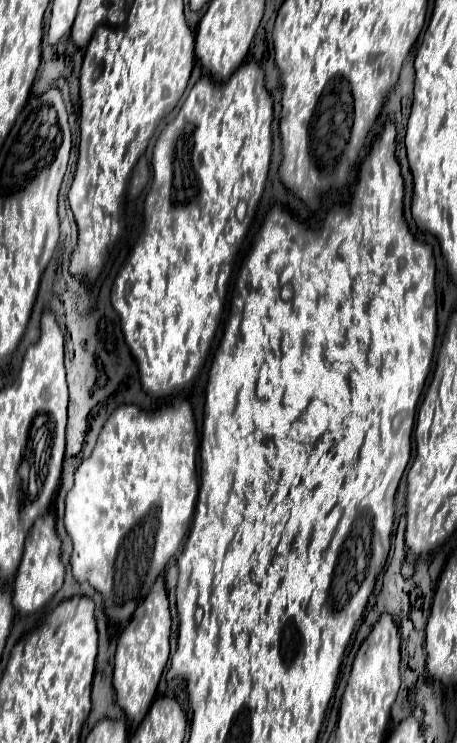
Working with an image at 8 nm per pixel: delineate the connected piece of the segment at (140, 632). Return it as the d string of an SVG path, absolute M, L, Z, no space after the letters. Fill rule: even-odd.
M159 577L151 587L149 595L145 597L145 601L133 613L129 629L127 627L123 629L115 651L113 687L115 687L117 703L125 711L131 725L139 725L151 707L161 673L169 659L169 635L171 635L169 599L165 591L165 581L163 577Z

